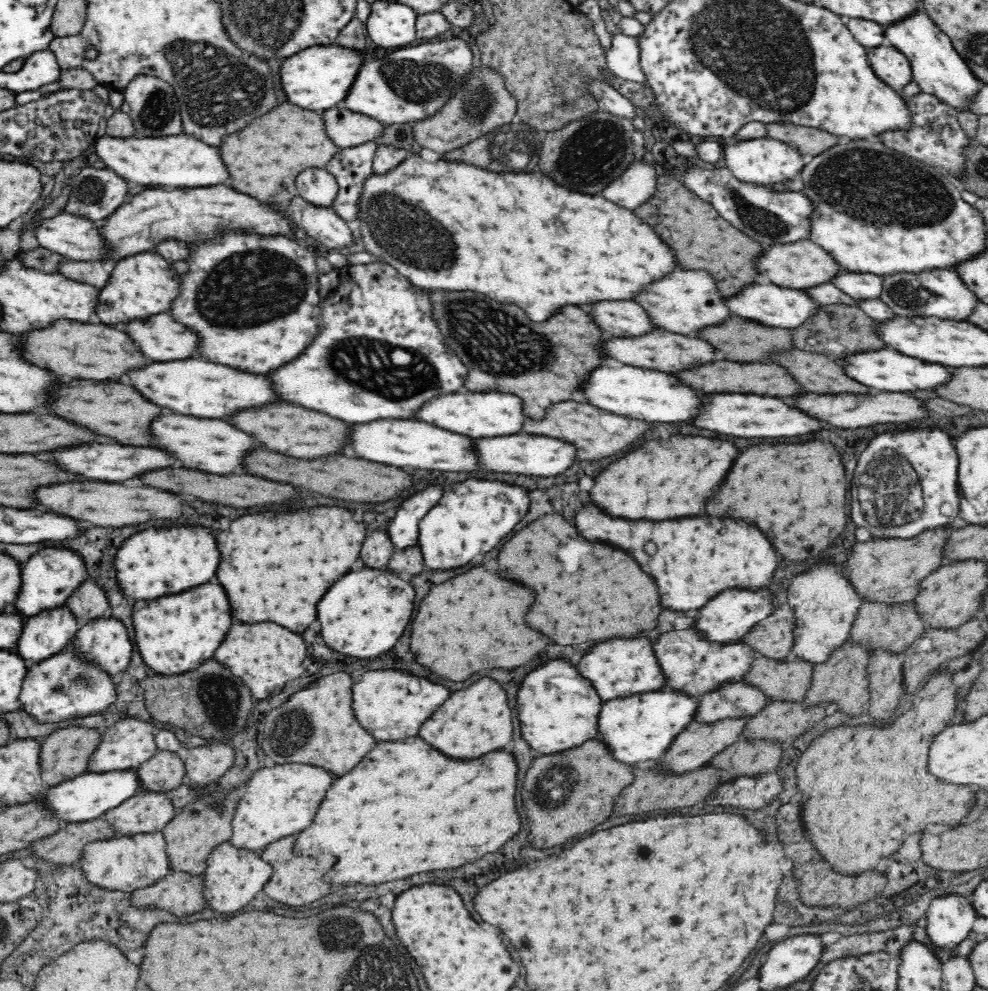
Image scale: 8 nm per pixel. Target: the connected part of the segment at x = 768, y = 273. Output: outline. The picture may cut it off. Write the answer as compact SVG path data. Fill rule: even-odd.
M808 239L784 245L774 245L764 250L759 260L759 273L766 276L770 282L796 290L810 290L826 283L832 283L840 273L843 273L844 265L836 261L832 253Z

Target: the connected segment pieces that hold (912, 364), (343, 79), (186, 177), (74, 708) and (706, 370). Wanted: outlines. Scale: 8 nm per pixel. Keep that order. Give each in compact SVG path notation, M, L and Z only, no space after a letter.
M872 350L870 352L860 352L860 354L852 354L840 360L844 370L848 375L852 376L872 388L878 388L882 392L920 392L920 390L930 390L930 388L938 388L938 386L946 386L952 382L954 374L952 368L948 366L940 366L940 364L930 364L930 362L922 362L920 358L912 358L912 356L904 356L898 350Z
M316 45L290 56L282 66L282 86L294 104L310 110L328 110L346 101L358 72L368 60L368 50L329 45Z
M101 133L95 140L94 148L99 160L102 160L108 169L112 169L116 174L122 176L126 180L132 180L136 184L144 184L145 187L170 186L174 188L196 188L196 186L216 186L222 184L226 180L230 180L230 170L224 164L222 152L188 136L188 134L180 134L180 136L162 136L158 138L118 138L110 137L105 133Z
M69 645L55 657L28 664L19 701L23 709L40 722L62 722L68 718L101 713L115 701L115 683L100 669L81 661Z
M714 362L708 366L700 366L696 370L688 370L684 374L678 374L684 378L684 382L696 386L698 390L704 392L736 392L736 394L776 394L776 396L802 396L804 388L796 377L790 374L790 371L780 365L780 363L770 362L770 364L740 364L740 362Z

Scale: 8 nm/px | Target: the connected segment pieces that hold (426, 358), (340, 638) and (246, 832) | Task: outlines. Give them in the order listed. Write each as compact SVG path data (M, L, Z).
M386 262L340 268L338 286L323 298L324 330L320 338L296 362L272 372L278 390L292 402L346 422L414 418L432 398L458 392L468 380L468 367L448 346L430 298L427 289L416 286Z
M388 570L350 572L316 604L322 638L330 650L352 658L376 658L394 648L412 618L412 586Z
M276 764L272 768L256 770L246 782L242 798L236 801L231 822L232 836L228 842L240 850L260 852L266 844L304 830L310 826L330 784L332 776L326 774L326 770L306 764Z

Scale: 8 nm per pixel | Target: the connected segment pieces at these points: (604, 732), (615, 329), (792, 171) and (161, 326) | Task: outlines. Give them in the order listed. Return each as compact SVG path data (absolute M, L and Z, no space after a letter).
M650 692L650 694L636 694L630 698L618 698L604 702L598 714L598 736L610 750L610 754L620 762L640 762L658 758L668 750L676 734L684 730L688 722L694 718L696 704L692 698L680 692Z
M634 300L604 304L600 302L600 306L594 306L592 314L596 314L596 320L600 322L600 326L604 326L606 334L616 338L644 336L658 328L650 318L648 310Z
M768 137L752 140L742 140L736 144L723 144L722 165L746 185L766 186L772 188L773 184L780 184L786 180L799 180L806 162L795 148L788 143L770 139Z
M156 314L152 318L136 320L128 324L128 334L136 338L140 348L154 360L184 360L200 352L202 338L186 324L180 324L175 315Z

